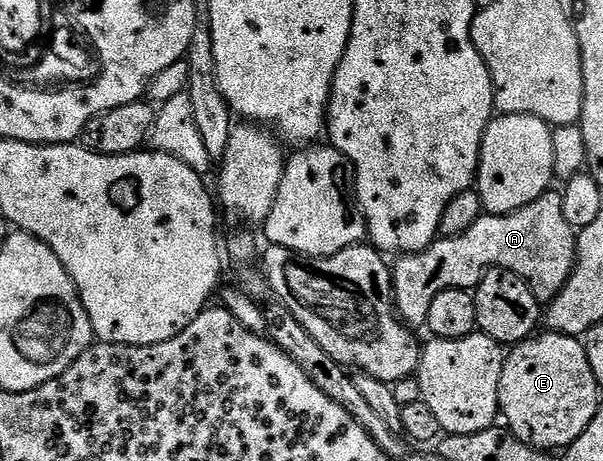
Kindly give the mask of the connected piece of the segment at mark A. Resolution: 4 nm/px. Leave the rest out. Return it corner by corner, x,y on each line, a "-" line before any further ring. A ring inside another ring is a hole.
549,191
542,194
534,203
506,215
489,213
481,215
478,223
470,227
461,237
440,237
420,253
406,253
395,262
392,270
392,292
394,304
401,321
409,327
423,326
430,315
430,303
447,289
475,290
489,269
509,269
521,277
534,291
541,303
549,303
562,291
570,279
576,265
577,230
564,214
564,199
559,192

